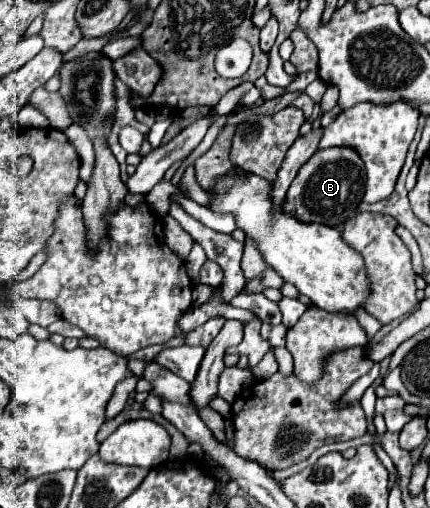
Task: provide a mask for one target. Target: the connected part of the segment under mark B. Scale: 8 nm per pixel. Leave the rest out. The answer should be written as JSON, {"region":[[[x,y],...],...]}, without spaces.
{"region":[[[326,148],[318,150],[294,178],[284,208],[292,212],[302,222],[340,226],[344,224],[358,208],[364,196],[366,186],[366,168],[360,156],[352,148]]]}

